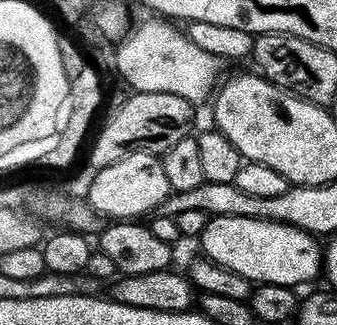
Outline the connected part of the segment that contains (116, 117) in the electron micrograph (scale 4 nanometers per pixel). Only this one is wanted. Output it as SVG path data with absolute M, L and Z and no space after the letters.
M159 91L150 93L130 92L125 101L116 106L101 130L92 138L93 150L89 153L90 170L96 171L123 159L132 153L166 153L179 139L190 136L189 124L193 121L194 102L179 95L167 95Z

